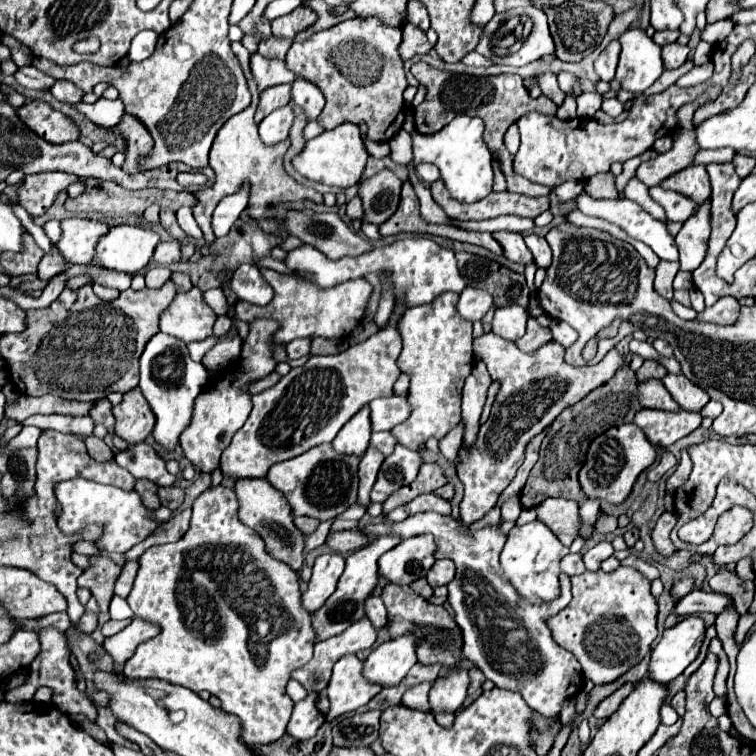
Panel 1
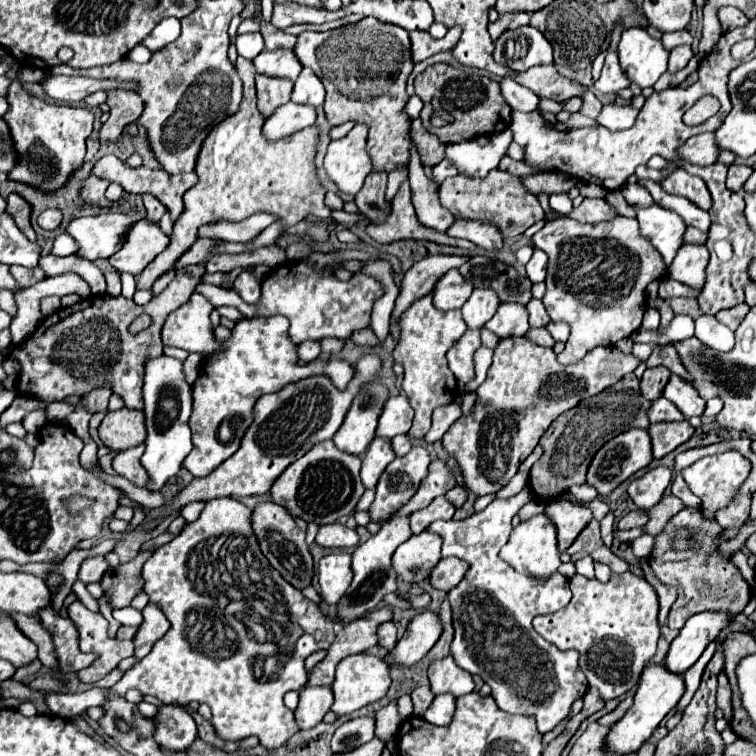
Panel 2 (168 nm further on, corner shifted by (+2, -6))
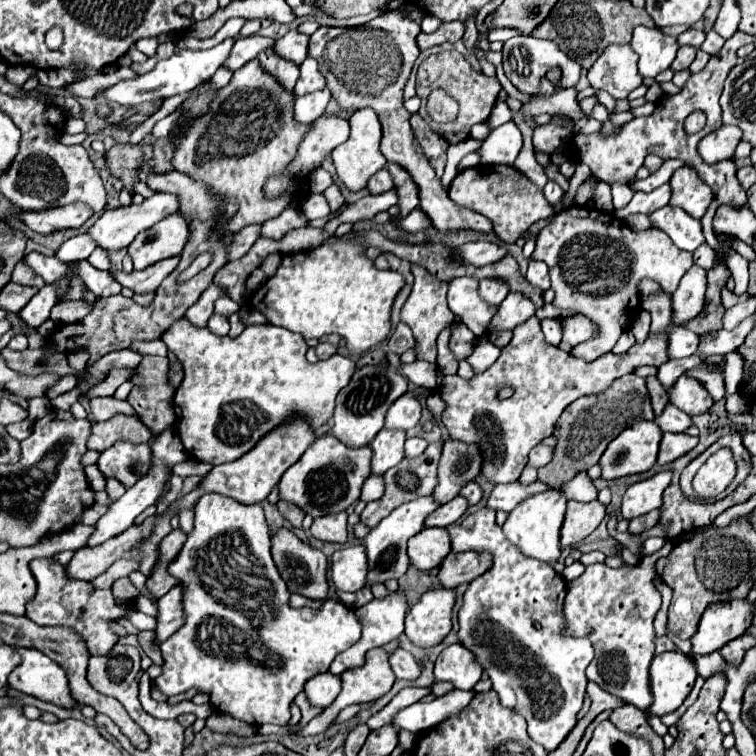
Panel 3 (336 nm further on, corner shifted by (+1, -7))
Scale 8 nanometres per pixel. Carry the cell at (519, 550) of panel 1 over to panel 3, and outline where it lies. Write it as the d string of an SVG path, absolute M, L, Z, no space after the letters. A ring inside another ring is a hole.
M549 488L545 492L525 498L507 514L507 520L503 524L503 532L505 532L507 540L511 540L525 556L537 558L547 564L557 562L557 558L561 554L559 552L559 530L563 524L565 502L567 502L567 498L557 488Z

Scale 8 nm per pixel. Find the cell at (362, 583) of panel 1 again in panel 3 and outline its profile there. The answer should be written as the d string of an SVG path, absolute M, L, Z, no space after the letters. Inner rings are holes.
M423 496L423 498L415 498L411 502L405 502L401 506L395 508L395 512L391 512L389 516L385 516L375 530L369 530L369 534L363 538L363 544L367 548L367 558L369 558L369 578L367 584L375 584L375 582L385 582L389 578L401 578L407 568L409 568L409 556L407 556L407 542L411 536L415 536L421 528L425 518L435 512L441 504L433 498L433 496Z

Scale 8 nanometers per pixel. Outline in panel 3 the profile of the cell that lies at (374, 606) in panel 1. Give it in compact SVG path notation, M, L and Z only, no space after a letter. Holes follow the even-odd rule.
M401 648L391 654L391 668L393 668L395 676L403 678L403 680L417 680L421 674L421 668L415 662L415 658Z

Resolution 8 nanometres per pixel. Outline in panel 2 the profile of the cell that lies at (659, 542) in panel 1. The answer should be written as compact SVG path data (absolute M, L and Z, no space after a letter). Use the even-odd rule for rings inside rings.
M684 507L680 513L674 515L664 527L660 535L656 535L654 541L654 551L650 555L650 567L656 573L656 577L666 583L674 585L678 589L678 599L674 601L670 615L668 615L668 627L670 629L682 629L684 623L694 615L702 611L728 611L732 615L738 615L744 611L744 607L750 601L750 587L742 579L737 567L731 558L718 557L714 549L714 539L722 533L722 527L718 523L702 523L702 515L698 509ZM676 527L702 527L698 535L702 535L700 549L690 549L684 553L672 551L670 547L670 535L674 533Z

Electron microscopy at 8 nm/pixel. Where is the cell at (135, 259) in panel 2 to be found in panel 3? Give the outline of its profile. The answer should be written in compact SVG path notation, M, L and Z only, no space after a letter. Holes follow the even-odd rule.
M175 212L149 230L139 232L137 238L129 244L135 270L143 270L159 260L179 256L189 242L189 226L191 216Z

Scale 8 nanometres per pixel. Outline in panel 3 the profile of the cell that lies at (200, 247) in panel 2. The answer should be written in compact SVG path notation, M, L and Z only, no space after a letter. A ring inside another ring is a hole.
M261 224L247 226L247 228L243 228L241 232L237 232L237 234L235 234L235 244L231 244L231 248L229 248L231 260L237 260L237 258L245 256L245 254L251 250L251 246L255 244L255 240L257 240L259 236L261 236Z

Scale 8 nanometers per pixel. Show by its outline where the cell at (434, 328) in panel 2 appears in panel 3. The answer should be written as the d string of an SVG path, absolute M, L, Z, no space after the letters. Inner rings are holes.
M411 264L411 272L415 276L415 284L413 284L413 290L401 310L401 320L413 330L413 336L417 340L417 346L415 346L415 352L417 352L417 360L427 360L427 362L435 362L437 358L437 336L443 328L447 328L453 320L455 320L455 314L447 308L447 300L445 300L445 294L447 294L447 288L449 284L443 282L443 280L437 280L435 276L431 276L423 266L419 264Z

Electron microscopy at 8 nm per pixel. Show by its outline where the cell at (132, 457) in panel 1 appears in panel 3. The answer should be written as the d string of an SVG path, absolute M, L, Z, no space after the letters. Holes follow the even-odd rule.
M115 442L111 448L103 450L97 460L97 468L105 478L119 480L125 488L133 486L143 478L153 464L149 444Z

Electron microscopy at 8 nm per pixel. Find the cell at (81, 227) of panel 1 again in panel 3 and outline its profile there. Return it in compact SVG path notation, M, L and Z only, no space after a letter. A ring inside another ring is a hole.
M155 192L151 198L145 198L143 204L131 204L127 208L115 208L115 210L105 210L103 216L93 224L93 228L89 230L91 238L97 242L99 248L103 250L119 250L119 248L127 248L135 236L147 228L151 228L153 224L157 224L159 220L163 220L165 216L173 214L179 210L179 196L175 194L167 194L167 192Z

